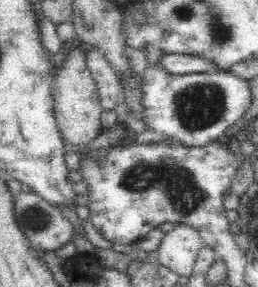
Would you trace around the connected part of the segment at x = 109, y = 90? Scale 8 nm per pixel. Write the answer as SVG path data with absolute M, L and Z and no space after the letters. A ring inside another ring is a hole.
M89 47L86 68L90 70L90 75L96 82L98 88L98 97L103 111L112 111L118 105L120 97L120 82L104 54L98 52L96 48Z

